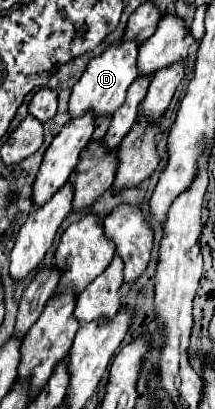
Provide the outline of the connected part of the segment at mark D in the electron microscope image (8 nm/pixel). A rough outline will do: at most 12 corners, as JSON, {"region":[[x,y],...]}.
{"region":[[115,41],[75,83],[69,115],[111,115],[137,71],[137,41]]}

